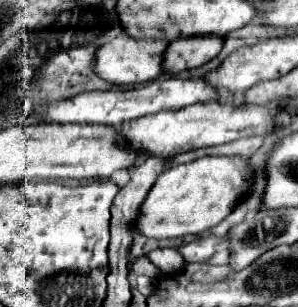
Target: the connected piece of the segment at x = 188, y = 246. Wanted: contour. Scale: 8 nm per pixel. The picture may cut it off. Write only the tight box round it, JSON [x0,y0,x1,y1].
[177,235,221,263]

